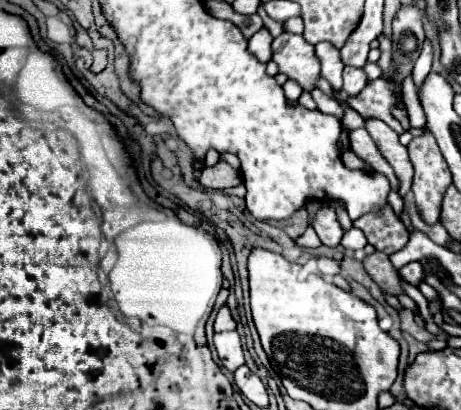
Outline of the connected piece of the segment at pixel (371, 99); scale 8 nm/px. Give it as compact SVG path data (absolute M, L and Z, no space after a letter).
M400 64L398 73L390 81L380 76L376 81L368 83L358 97L348 97L350 107L356 109L362 115L362 119L380 119L400 135L404 129L400 121L392 117L396 95L392 95L394 91L390 89L400 90L402 81L412 72L412 69L409 64Z

